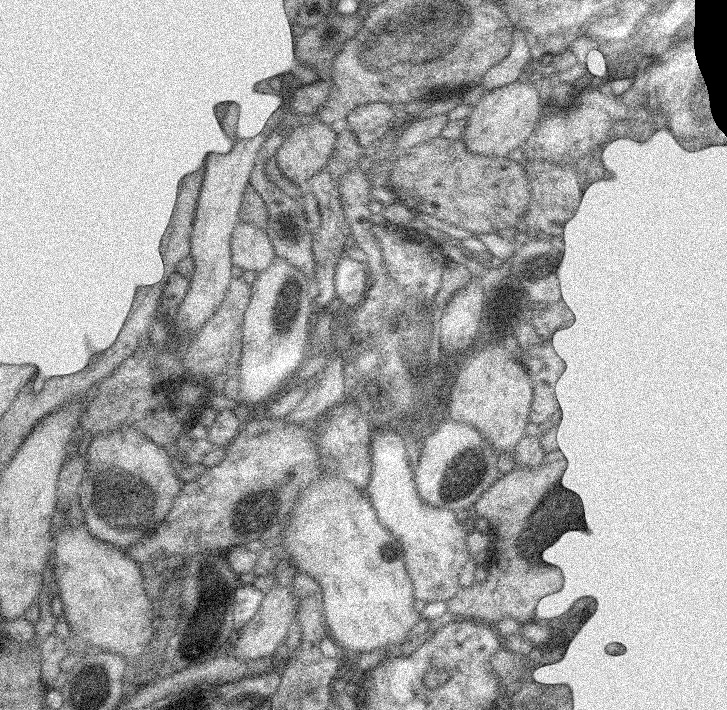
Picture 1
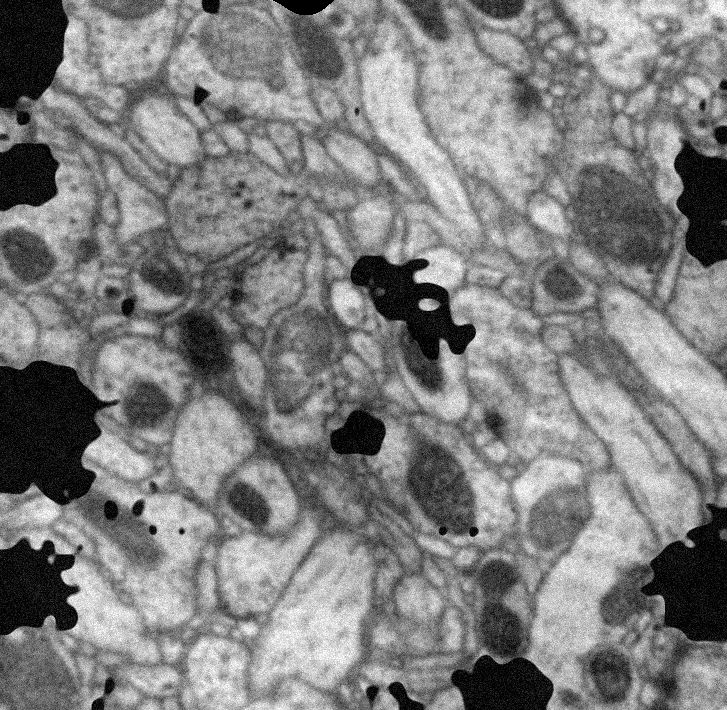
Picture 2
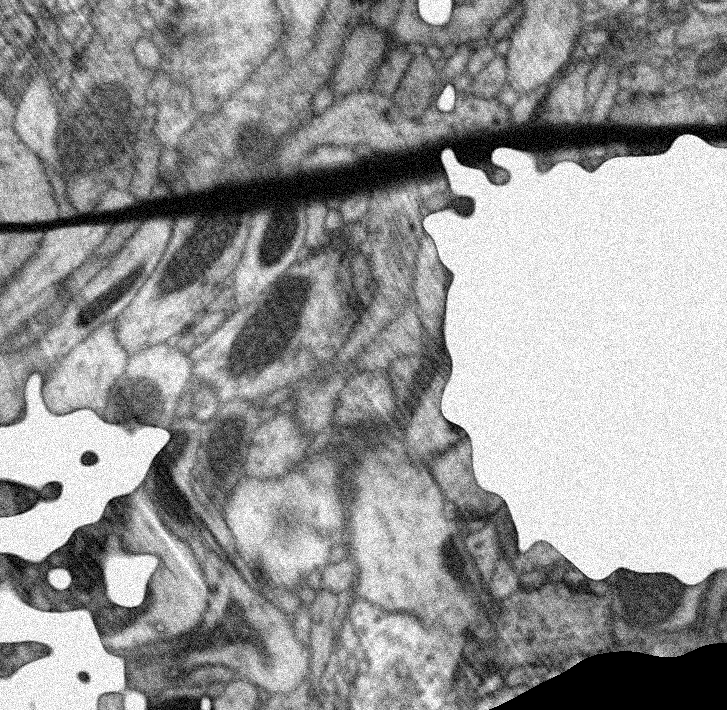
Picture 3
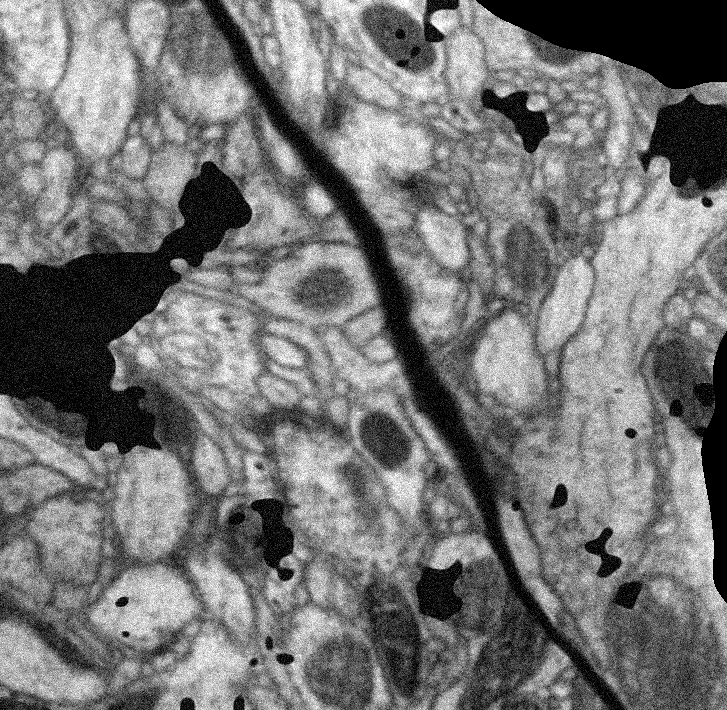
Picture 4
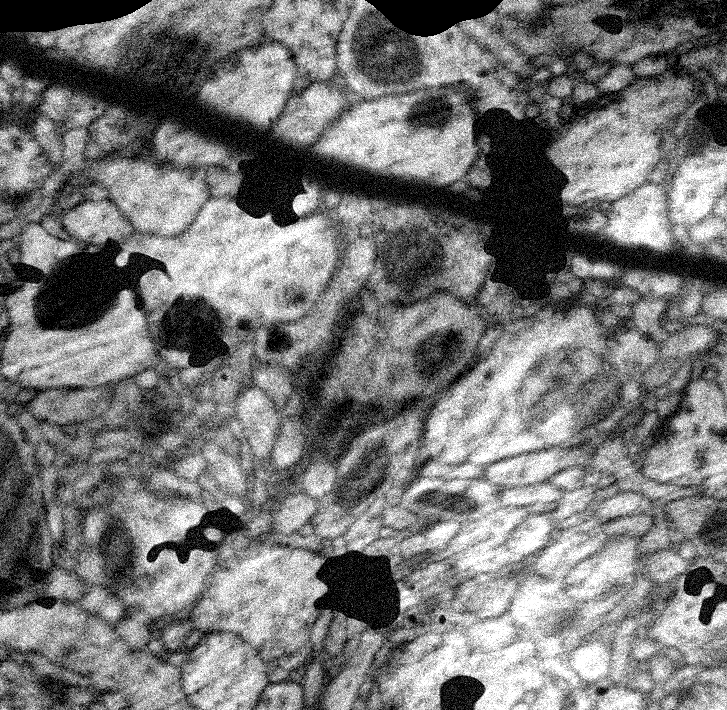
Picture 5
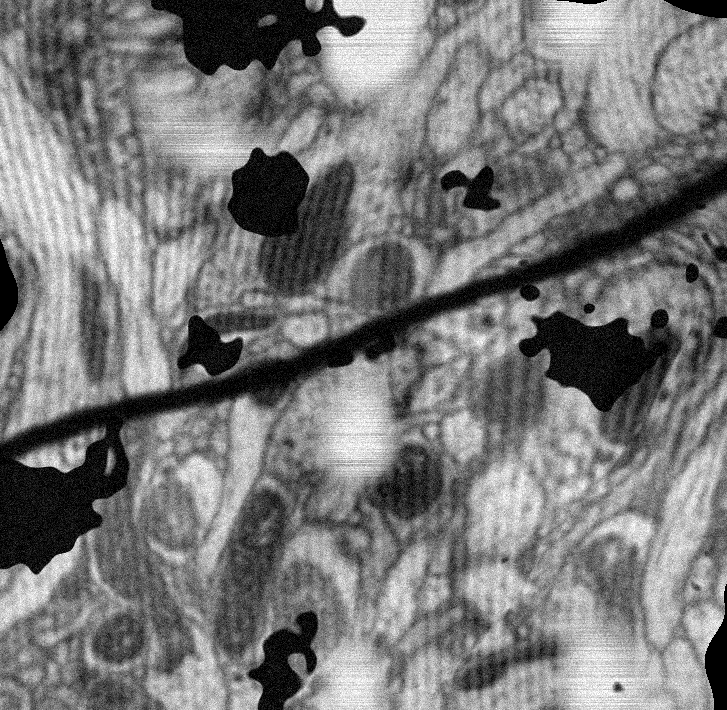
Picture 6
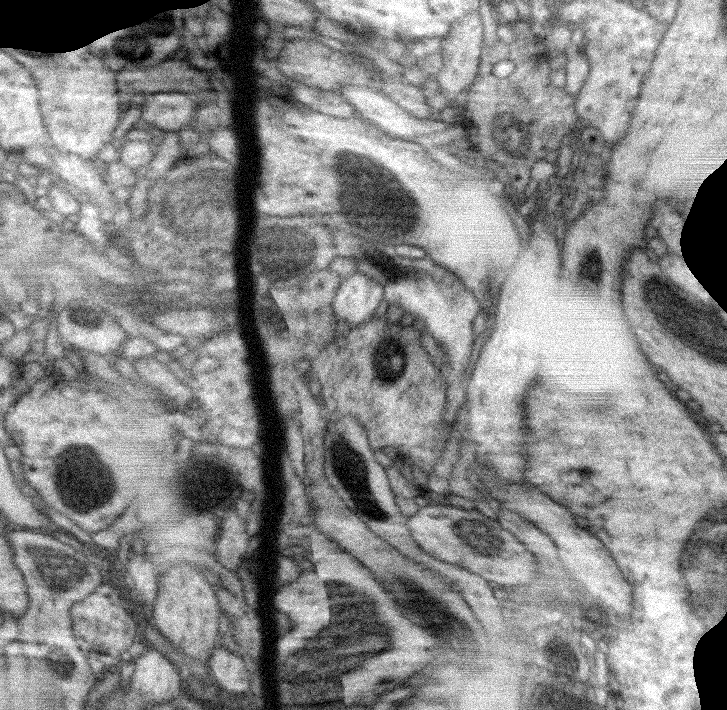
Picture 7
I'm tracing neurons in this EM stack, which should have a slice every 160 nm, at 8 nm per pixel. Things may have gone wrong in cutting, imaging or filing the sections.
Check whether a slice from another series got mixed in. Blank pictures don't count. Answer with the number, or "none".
5

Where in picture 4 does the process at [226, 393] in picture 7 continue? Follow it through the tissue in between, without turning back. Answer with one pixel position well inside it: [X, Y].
[228, 328]

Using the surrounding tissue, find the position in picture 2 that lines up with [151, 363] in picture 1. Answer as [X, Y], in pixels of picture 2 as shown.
[544, 370]

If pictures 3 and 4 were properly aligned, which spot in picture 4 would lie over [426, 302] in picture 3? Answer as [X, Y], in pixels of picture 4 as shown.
[216, 453]

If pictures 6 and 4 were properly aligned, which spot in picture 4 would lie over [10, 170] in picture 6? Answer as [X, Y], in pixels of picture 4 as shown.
[655, 257]

